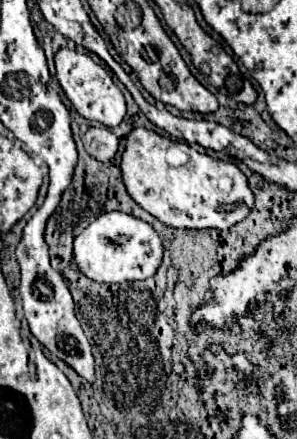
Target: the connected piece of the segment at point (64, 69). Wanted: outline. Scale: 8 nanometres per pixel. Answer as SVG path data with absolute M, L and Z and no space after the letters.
M68 47L60 49L54 59L56 59L56 77L66 97L72 101L74 109L78 111L78 115L82 115L88 121L98 121L106 127L116 127L124 119L126 115L124 95L112 81L112 77L106 73L106 69L94 63L86 53L78 53Z

